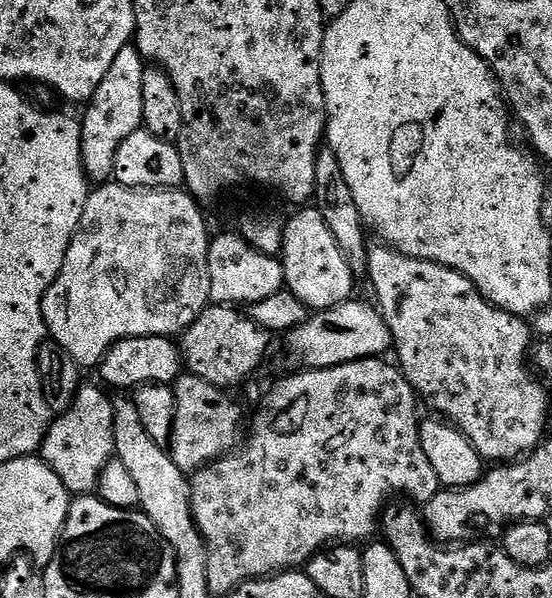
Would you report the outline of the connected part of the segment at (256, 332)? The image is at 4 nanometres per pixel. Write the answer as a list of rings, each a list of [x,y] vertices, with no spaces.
[[[210,306],[202,310],[199,318],[185,329],[179,340],[183,364],[192,375],[211,382],[216,388],[233,390],[236,384],[249,380],[261,368],[265,355],[269,352],[270,333],[260,328],[254,320],[250,320],[244,311],[233,306]]]

